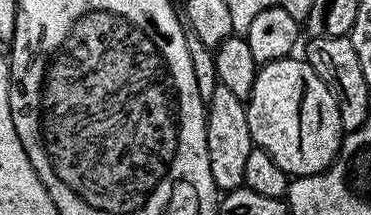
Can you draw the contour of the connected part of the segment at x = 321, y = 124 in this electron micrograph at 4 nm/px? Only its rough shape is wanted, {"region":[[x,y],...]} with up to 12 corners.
{"region":[[298,56],[260,65],[251,140],[292,178],[328,169],[345,130]]}

